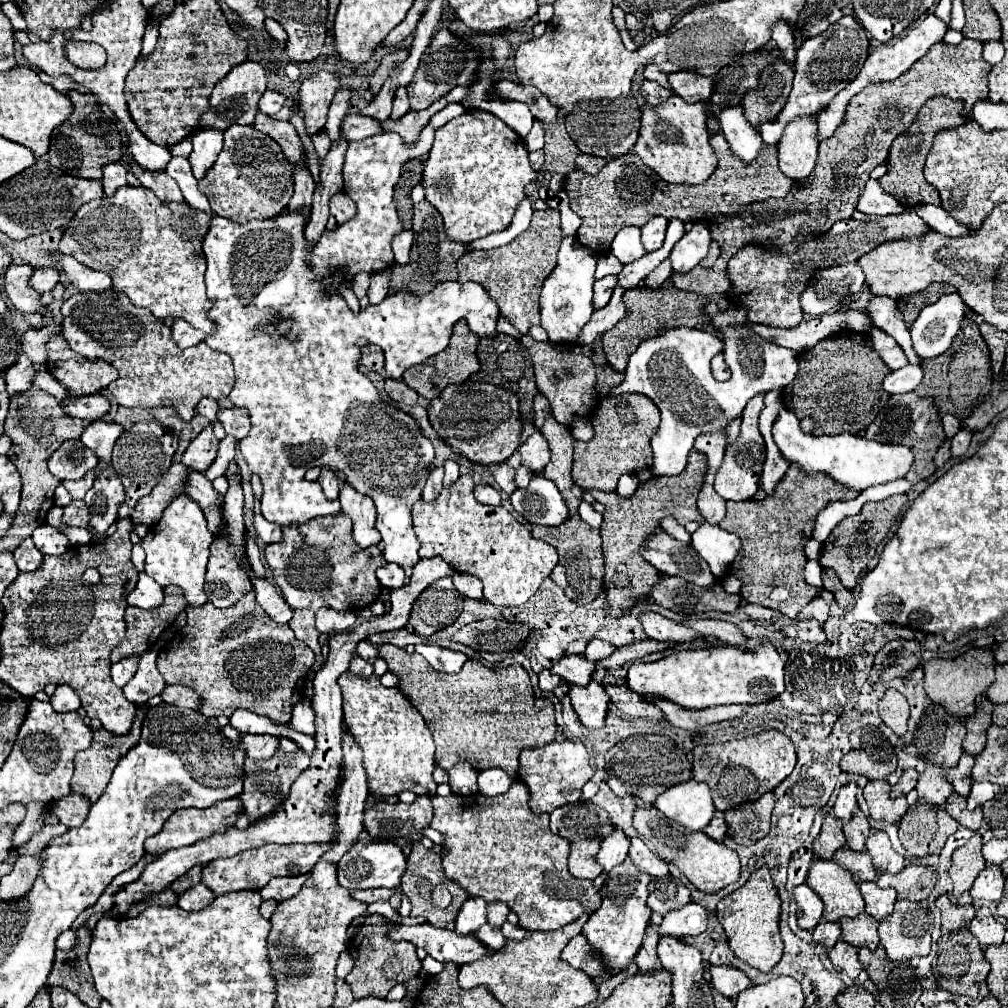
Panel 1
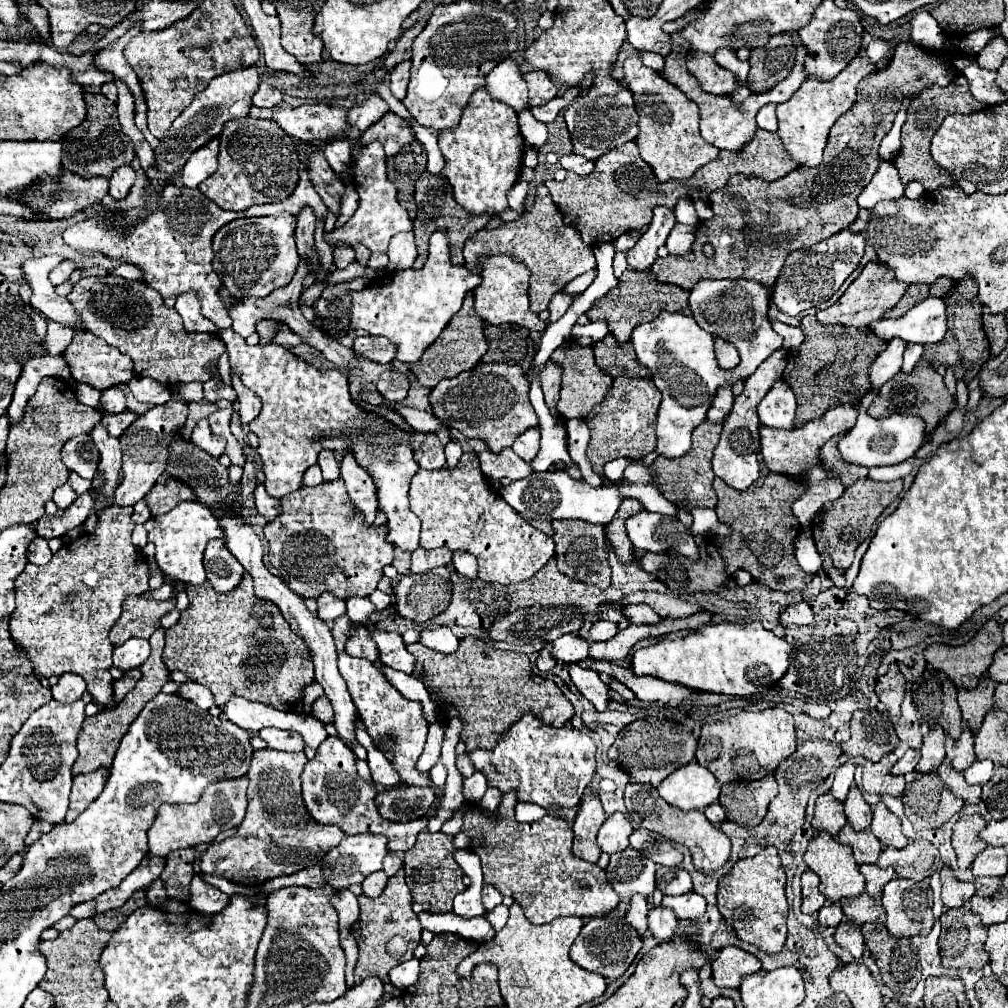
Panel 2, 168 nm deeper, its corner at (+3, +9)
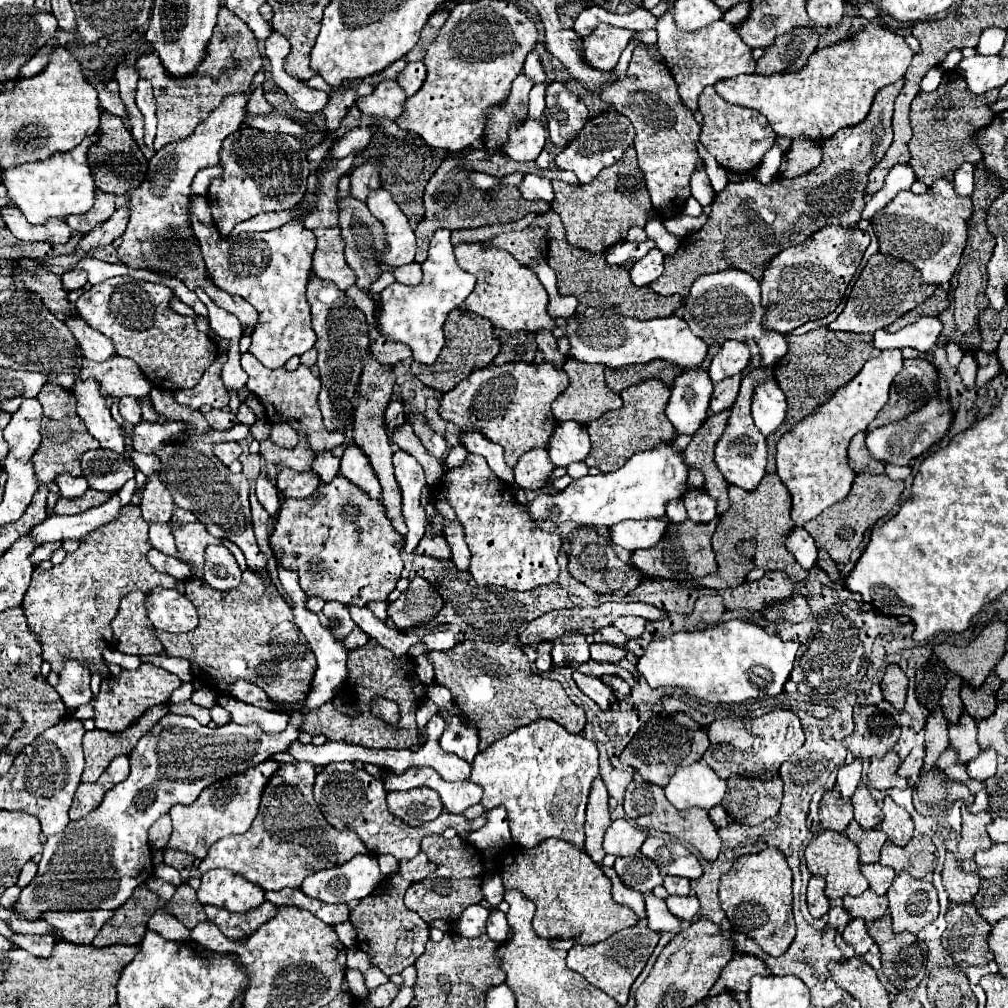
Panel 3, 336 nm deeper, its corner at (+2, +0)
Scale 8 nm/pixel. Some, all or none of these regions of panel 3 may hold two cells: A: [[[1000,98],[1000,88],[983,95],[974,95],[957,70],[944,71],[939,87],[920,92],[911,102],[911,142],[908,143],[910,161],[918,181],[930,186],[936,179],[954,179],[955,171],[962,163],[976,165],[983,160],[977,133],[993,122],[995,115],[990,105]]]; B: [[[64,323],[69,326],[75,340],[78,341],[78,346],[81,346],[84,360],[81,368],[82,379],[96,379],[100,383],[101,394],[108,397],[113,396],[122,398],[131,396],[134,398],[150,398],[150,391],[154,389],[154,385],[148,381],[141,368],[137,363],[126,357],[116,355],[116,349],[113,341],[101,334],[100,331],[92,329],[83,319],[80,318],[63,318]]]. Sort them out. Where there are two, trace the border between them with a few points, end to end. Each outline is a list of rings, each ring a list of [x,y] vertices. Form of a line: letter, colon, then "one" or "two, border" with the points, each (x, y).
A: one
B: two, border (115, 353), (104, 361), (84, 359)

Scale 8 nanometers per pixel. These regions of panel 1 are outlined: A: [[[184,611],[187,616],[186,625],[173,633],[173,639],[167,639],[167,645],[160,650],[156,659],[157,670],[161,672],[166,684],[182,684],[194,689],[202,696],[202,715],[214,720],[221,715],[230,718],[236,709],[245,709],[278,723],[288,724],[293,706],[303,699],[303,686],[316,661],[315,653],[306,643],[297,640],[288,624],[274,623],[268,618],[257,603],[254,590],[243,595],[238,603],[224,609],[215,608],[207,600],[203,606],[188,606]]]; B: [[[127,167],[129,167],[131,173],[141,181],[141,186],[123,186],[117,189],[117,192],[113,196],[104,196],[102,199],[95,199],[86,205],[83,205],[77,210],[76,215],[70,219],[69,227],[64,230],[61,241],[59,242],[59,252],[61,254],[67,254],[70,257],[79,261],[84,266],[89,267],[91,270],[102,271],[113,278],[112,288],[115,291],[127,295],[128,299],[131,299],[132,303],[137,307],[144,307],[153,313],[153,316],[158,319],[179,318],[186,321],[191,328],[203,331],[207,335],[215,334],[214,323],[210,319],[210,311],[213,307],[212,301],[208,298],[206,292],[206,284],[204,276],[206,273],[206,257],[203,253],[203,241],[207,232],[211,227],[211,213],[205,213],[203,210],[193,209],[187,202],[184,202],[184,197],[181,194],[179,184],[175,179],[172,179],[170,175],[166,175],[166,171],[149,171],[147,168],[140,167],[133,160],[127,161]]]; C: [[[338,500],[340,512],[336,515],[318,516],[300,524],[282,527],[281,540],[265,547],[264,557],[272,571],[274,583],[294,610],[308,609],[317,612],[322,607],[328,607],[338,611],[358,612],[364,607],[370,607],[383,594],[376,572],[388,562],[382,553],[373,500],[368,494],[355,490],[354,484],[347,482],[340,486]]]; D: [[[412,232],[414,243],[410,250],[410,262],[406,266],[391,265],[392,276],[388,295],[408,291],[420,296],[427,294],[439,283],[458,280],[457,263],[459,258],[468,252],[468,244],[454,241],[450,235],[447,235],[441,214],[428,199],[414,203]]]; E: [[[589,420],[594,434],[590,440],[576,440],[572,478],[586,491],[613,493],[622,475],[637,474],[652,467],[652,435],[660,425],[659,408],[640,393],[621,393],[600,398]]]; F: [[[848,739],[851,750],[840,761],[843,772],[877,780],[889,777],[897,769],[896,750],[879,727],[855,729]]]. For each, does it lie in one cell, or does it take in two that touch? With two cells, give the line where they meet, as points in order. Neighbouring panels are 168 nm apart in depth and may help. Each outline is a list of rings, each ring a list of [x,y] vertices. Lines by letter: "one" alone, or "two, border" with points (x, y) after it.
A: one
B: two, border (141, 186), (148, 188), (164, 201), (183, 202)
C: two, border (340, 512), (344, 512), (351, 519), (352, 538), (360, 546), (380, 546)
D: one
E: one
F: one

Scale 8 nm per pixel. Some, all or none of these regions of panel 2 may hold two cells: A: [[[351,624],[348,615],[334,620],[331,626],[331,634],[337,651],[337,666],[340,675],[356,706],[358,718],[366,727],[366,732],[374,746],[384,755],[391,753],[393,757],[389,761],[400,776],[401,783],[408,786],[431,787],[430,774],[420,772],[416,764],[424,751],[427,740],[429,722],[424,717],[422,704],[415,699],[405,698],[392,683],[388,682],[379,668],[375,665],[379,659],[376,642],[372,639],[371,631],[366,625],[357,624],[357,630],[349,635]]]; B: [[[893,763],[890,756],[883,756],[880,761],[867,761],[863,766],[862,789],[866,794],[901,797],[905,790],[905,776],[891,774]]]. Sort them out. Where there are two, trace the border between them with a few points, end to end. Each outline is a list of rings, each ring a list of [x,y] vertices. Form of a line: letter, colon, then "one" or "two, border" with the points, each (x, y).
A: two, border (350, 636), (344, 642), (344, 648), (352, 655), (369, 659), (374, 663)
B: one

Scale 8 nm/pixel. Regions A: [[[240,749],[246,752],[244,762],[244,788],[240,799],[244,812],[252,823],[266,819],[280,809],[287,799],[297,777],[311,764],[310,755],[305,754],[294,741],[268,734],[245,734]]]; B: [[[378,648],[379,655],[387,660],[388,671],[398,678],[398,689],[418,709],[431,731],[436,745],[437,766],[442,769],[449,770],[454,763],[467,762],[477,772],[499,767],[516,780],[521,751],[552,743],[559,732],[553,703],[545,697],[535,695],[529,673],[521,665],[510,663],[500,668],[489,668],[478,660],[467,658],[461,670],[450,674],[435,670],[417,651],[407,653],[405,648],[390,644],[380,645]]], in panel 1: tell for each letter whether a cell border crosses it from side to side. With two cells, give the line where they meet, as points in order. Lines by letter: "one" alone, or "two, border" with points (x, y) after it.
A: two, border (281, 739), (277, 752), (268, 758), (246, 758)
B: one

